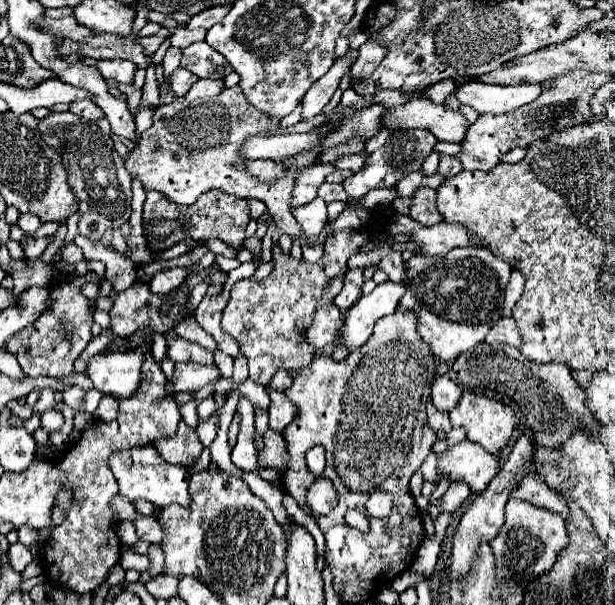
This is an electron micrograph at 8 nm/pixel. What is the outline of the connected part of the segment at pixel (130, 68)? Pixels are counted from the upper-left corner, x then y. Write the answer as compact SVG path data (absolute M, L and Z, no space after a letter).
M85 59L85 63L97 65L97 69L101 71L101 75L105 79L115 79L117 83L133 85L133 75L137 71L137 65L127 61L127 59L107 59L107 61L89 61L89 59Z

